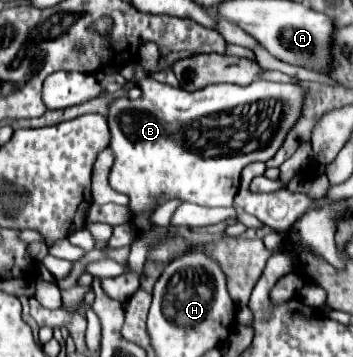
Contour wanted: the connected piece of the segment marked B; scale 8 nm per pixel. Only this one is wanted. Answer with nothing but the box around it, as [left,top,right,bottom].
[108,75,302,211]

